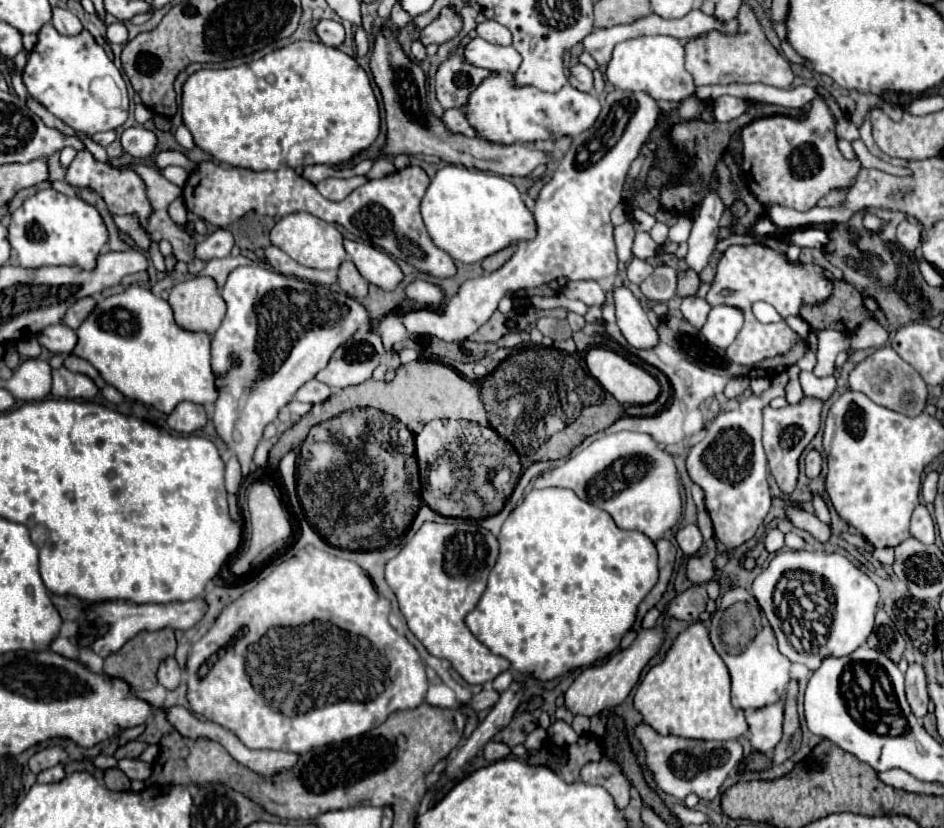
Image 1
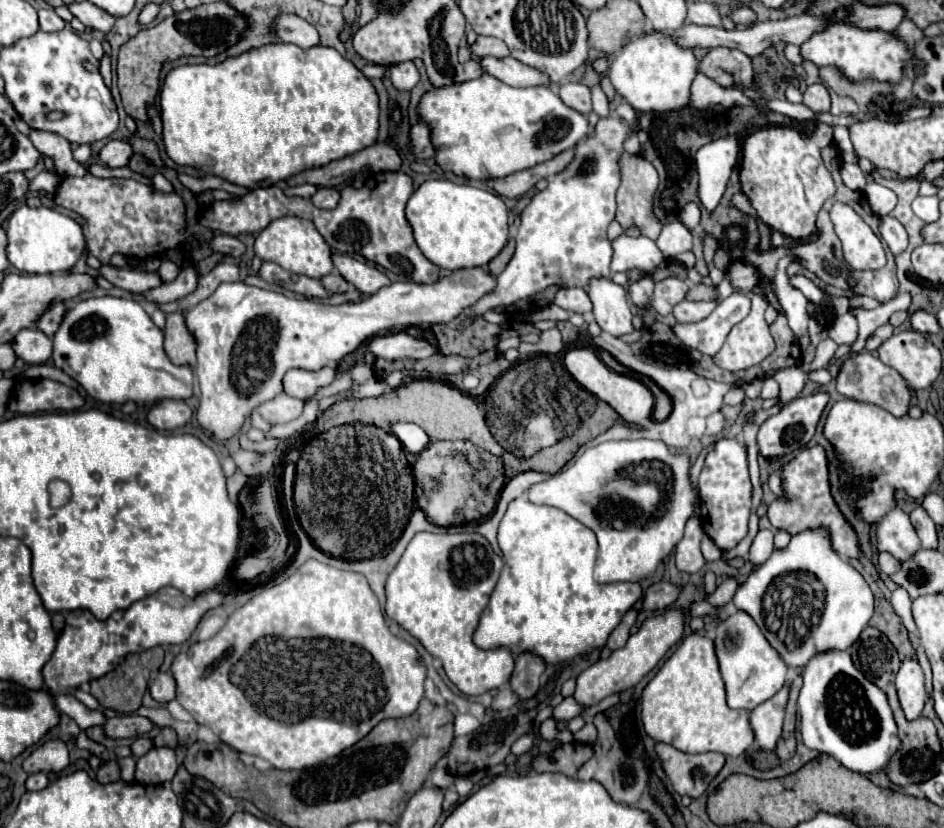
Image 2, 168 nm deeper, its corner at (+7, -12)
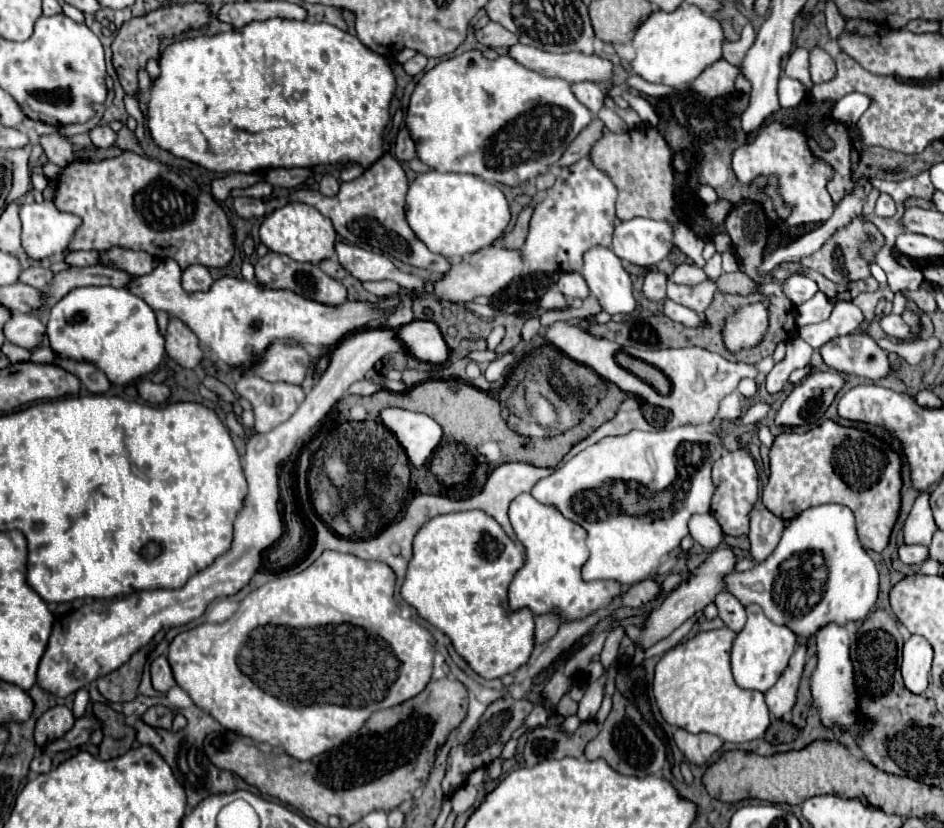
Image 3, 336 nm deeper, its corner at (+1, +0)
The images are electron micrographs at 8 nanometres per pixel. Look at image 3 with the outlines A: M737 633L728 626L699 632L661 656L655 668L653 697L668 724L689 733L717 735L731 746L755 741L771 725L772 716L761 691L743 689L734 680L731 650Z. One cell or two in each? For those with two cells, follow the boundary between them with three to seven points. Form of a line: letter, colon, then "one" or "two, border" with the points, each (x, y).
A: one

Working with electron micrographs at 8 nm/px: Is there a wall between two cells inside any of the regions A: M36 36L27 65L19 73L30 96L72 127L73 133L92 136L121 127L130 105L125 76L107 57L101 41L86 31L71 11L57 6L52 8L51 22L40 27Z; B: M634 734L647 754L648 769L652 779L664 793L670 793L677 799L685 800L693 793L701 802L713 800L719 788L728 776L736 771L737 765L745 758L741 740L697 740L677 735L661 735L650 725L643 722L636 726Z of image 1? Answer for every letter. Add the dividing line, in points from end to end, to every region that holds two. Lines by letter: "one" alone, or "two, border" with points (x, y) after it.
A: two, border (50, 23), (62, 34), (76, 34), (83, 29)
B: one

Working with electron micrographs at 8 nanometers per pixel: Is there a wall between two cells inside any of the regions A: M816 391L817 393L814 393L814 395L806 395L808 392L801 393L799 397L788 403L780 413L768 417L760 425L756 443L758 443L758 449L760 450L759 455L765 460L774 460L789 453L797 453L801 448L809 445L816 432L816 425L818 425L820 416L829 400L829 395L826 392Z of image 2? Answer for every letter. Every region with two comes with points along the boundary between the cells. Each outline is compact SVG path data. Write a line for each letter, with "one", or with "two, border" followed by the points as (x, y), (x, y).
A: one

